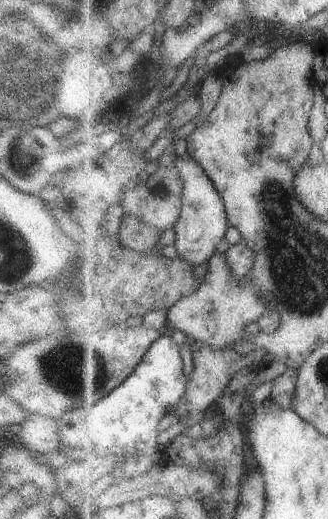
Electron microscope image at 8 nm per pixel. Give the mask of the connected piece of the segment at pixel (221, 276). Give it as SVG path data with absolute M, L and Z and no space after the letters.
M225 253L214 255L203 287L169 310L170 329L181 330L187 336L217 348L231 348L230 344L246 340L244 335L248 333L248 323L256 325L257 320L264 315L266 303L258 295L246 293L238 281L232 276Z

